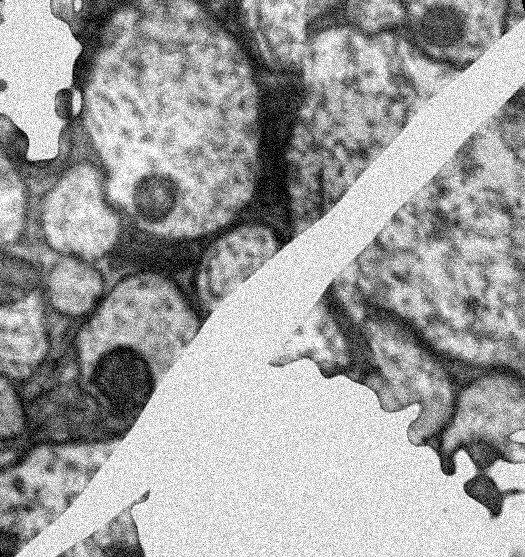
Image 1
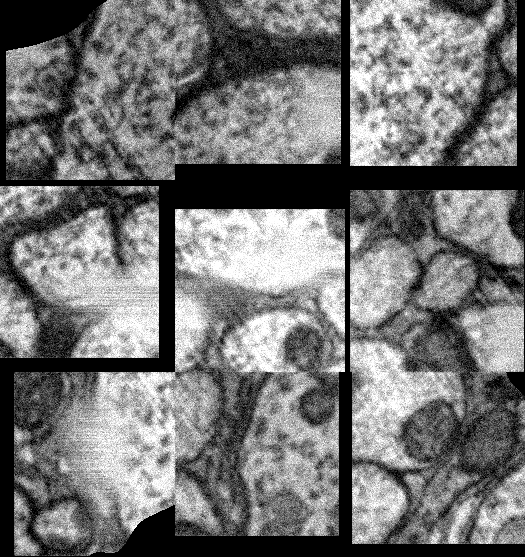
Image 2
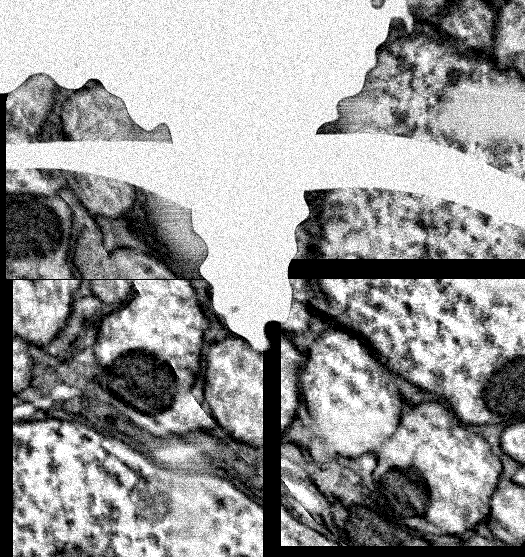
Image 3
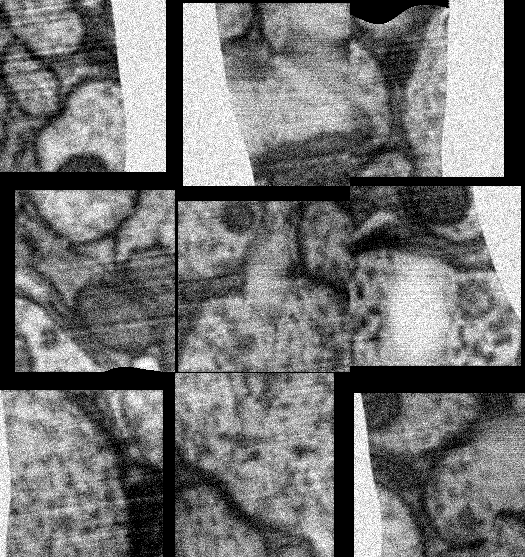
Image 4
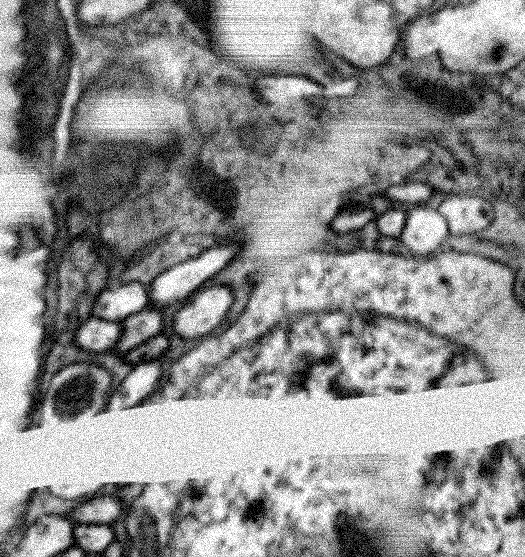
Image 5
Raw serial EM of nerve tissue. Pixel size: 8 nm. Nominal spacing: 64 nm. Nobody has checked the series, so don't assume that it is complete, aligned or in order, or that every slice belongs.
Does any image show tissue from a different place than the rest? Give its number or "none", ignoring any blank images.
5

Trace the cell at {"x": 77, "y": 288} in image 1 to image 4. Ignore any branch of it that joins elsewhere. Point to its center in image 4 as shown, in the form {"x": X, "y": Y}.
{"x": 35, "y": 85}

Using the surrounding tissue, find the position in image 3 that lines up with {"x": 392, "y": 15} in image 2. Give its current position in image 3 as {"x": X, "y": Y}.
{"x": 504, "y": 315}

